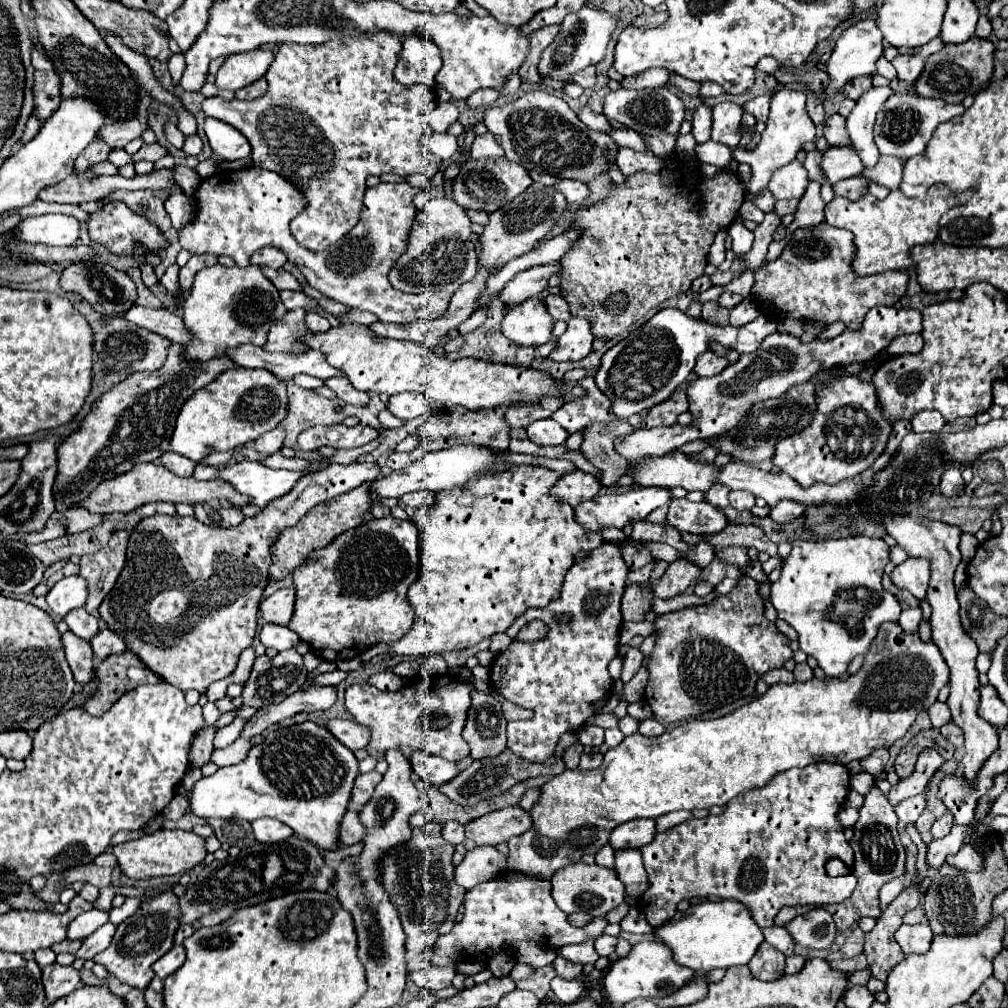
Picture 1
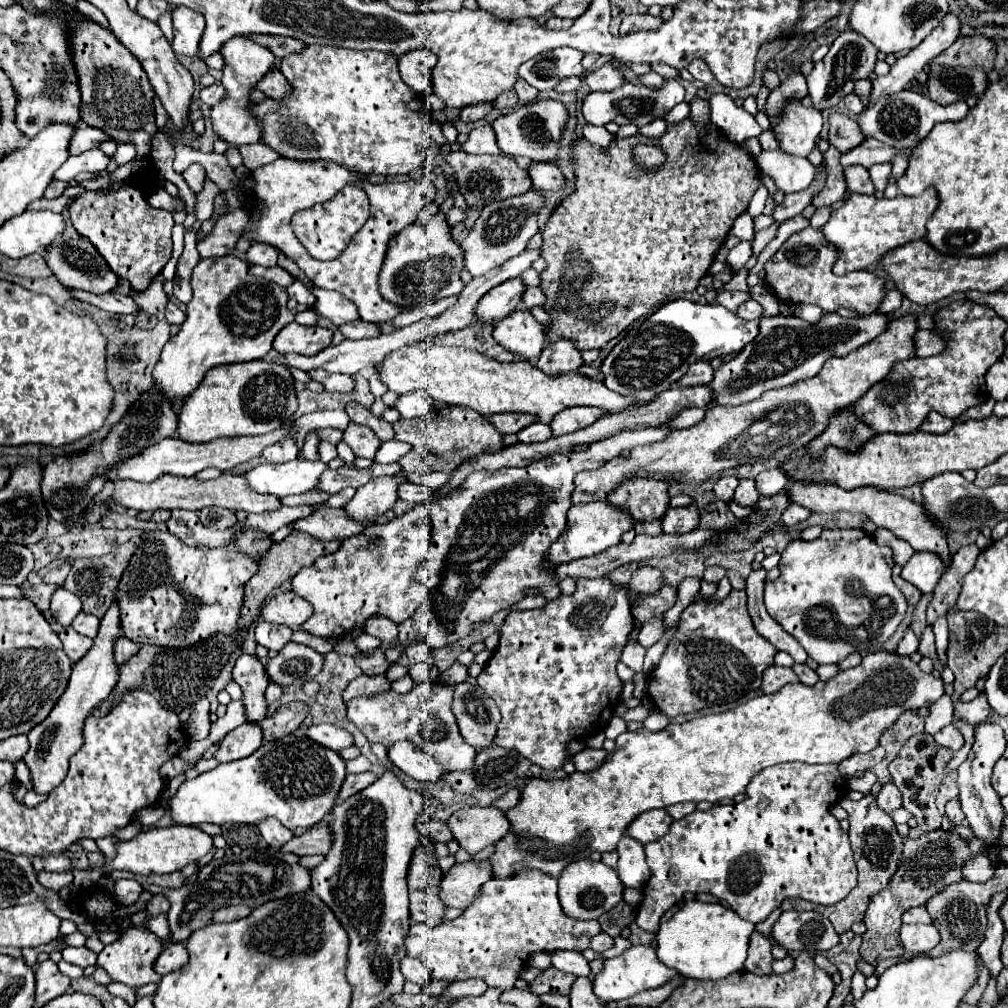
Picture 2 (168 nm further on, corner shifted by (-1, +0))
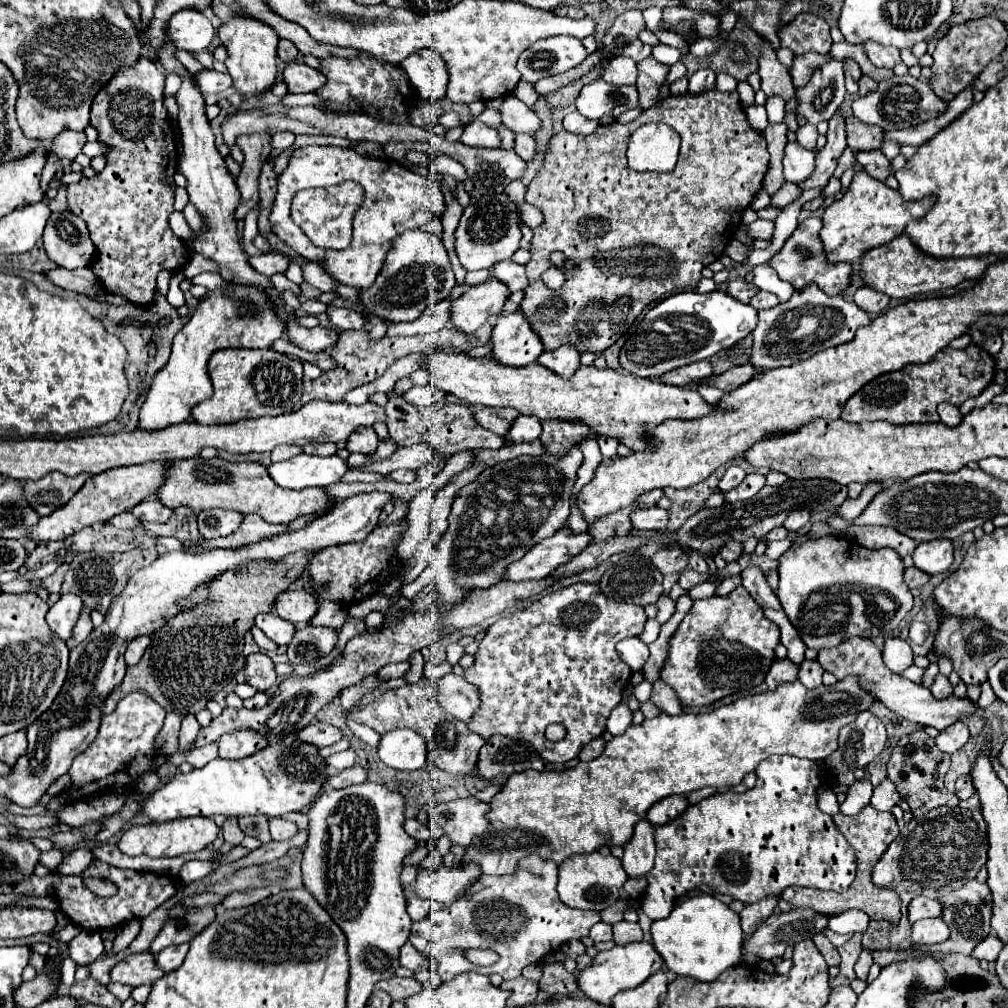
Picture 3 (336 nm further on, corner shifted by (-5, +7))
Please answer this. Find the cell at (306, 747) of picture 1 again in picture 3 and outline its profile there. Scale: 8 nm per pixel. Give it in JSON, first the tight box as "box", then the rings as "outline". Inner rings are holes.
{"box":[142,736,328,822],"outline":[[[288,736],[274,746],[266,746],[240,760],[216,758],[200,770],[188,774],[178,772],[166,786],[158,788],[144,800],[142,812],[154,822],[168,822],[184,816],[212,818],[216,814],[228,818],[264,814],[272,818],[288,812],[302,812],[310,808],[322,786],[328,782],[326,768],[326,760],[316,746]]]}

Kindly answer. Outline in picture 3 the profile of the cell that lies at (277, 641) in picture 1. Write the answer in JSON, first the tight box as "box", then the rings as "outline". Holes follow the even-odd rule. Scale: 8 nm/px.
{"box":[256,612,294,646],"outline":[[[274,612],[268,614],[258,614],[256,618],[256,626],[270,638],[274,640],[278,646],[286,646],[292,636],[294,636],[294,626],[282,618],[278,618]]]}

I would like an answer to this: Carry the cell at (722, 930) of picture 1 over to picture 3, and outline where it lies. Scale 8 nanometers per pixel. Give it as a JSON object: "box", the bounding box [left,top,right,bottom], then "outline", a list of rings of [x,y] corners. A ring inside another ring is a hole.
{"box":[652,894,744,982],"outline":[[[698,894],[680,902],[668,918],[652,924],[652,944],[672,972],[692,976],[700,982],[712,982],[726,968],[740,964],[744,932],[740,916],[734,910],[710,894]]]}

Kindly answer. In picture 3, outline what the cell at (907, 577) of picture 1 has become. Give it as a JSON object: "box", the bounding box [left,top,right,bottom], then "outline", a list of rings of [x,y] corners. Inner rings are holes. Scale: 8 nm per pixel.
{"box":[914,540,954,576],"outline":[[[930,540],[916,546],[914,554],[914,566],[922,572],[936,576],[950,568],[954,556],[952,556],[952,542],[950,540]]]}

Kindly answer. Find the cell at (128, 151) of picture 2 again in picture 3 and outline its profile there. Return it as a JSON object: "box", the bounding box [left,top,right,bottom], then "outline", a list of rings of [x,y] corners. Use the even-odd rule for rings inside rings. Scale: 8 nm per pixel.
{"box":[84,142,108,158],"outline":[[[88,142],[86,146],[84,146],[84,154],[86,156],[90,156],[90,158],[94,158],[94,156],[104,156],[106,154],[106,150],[108,150],[108,146],[106,144],[102,144],[102,142]]]}

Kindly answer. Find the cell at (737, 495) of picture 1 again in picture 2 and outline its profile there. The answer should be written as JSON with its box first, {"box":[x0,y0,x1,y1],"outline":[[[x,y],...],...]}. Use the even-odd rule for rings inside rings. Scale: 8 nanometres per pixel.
{"box":[734,479,758,507],"outline":[[[740,479],[740,485],[736,487],[736,493],[734,493],[734,503],[742,505],[742,507],[752,507],[756,501],[758,501],[758,491],[756,491],[756,485],[752,479]]]}

